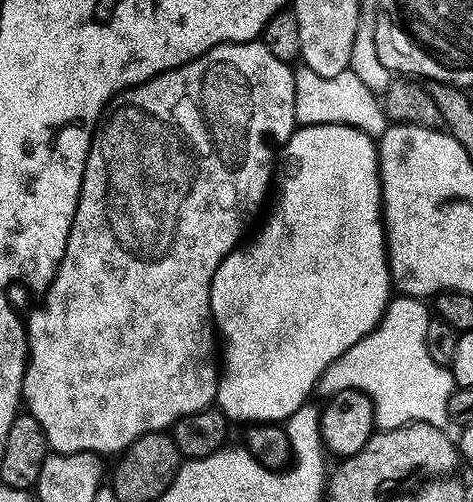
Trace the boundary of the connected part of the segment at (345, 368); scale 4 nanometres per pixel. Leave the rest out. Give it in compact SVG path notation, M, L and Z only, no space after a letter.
M394 296L376 328L359 343L355 343L354 347L348 348L323 373L318 381L318 394L321 393L322 398L327 399L341 390L363 391L373 403L374 424L380 430L394 429L412 422L425 422L428 426L445 429L451 419L449 401L456 385L453 373L446 366L437 364L427 349L427 327L430 318L430 308L420 298Z

